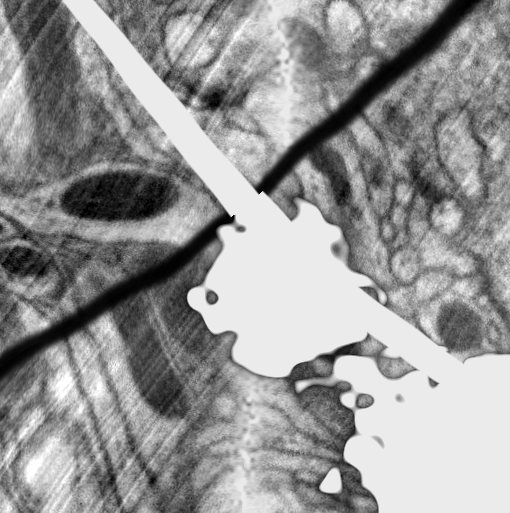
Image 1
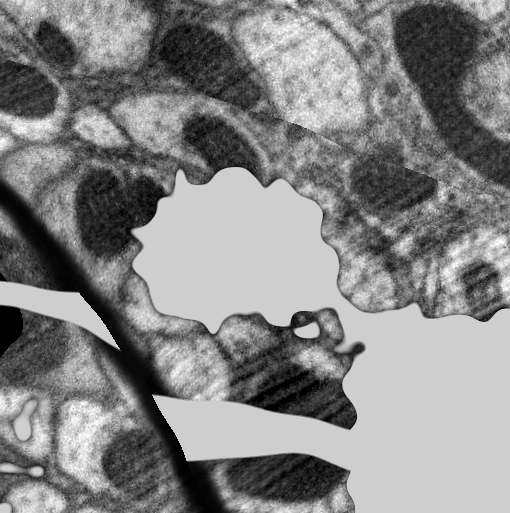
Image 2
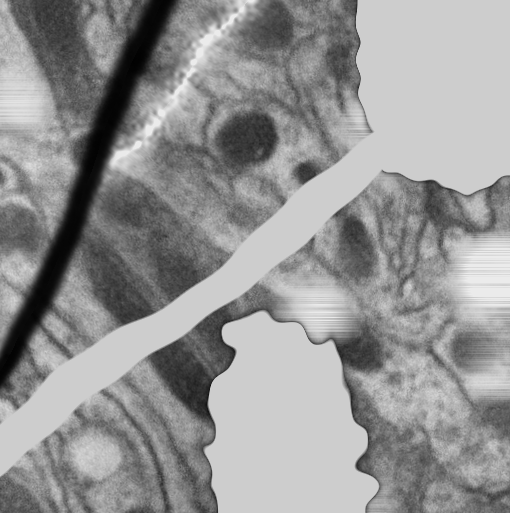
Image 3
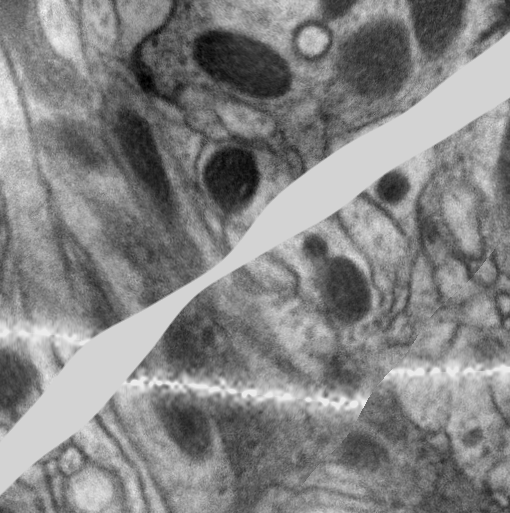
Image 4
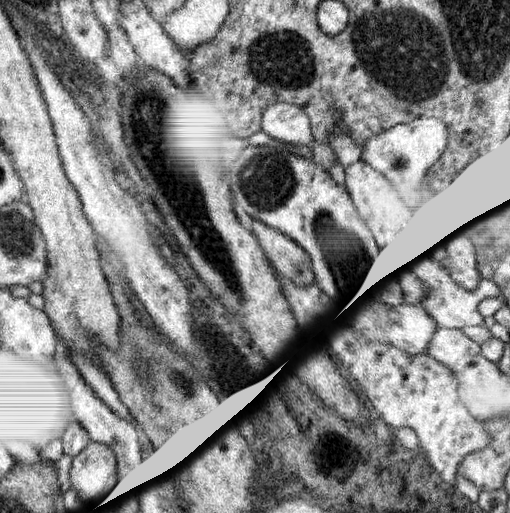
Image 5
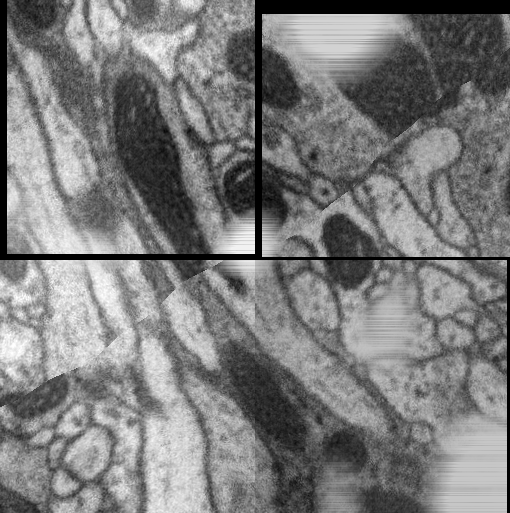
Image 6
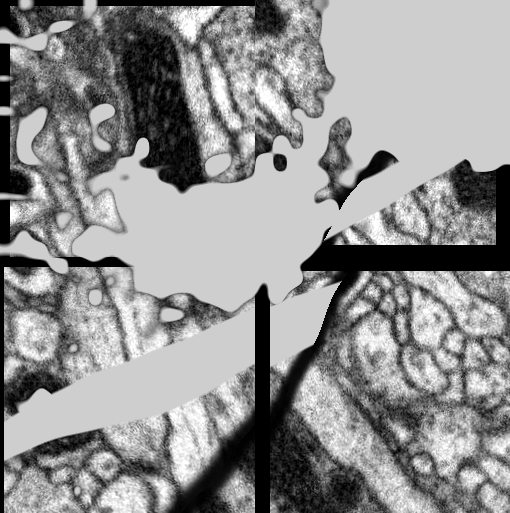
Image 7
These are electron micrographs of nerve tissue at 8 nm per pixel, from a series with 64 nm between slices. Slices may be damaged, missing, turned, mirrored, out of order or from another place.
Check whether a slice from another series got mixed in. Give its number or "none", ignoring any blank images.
2

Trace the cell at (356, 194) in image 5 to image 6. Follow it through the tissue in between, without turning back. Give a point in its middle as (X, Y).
(402, 227)

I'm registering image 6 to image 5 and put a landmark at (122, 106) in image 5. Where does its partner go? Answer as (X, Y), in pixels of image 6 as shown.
(114, 116)

